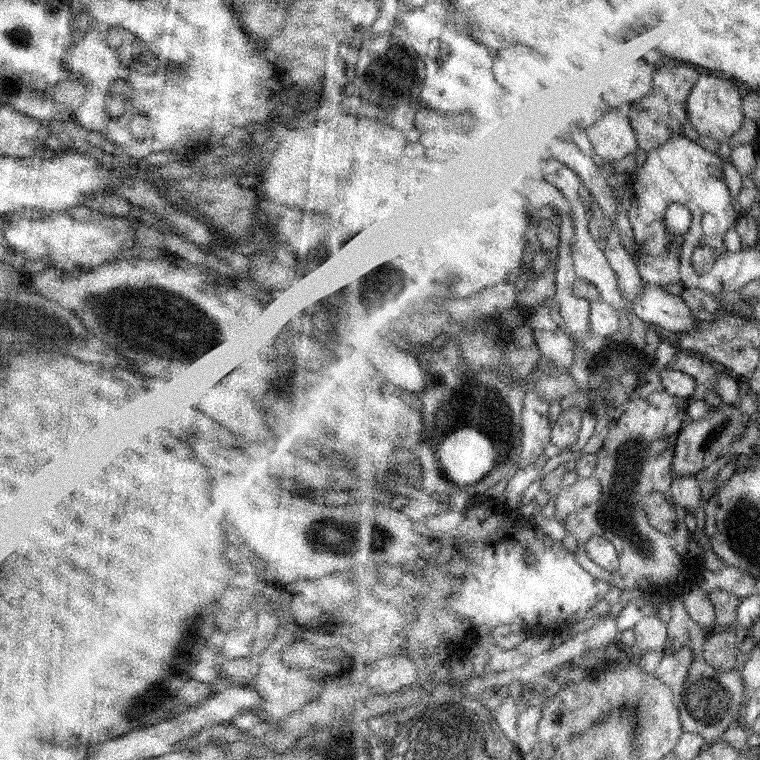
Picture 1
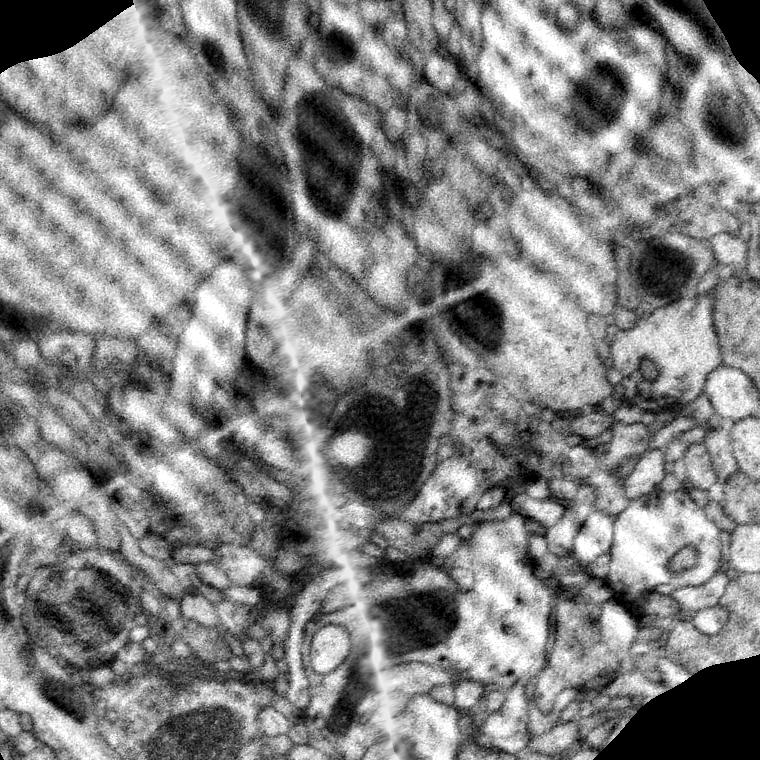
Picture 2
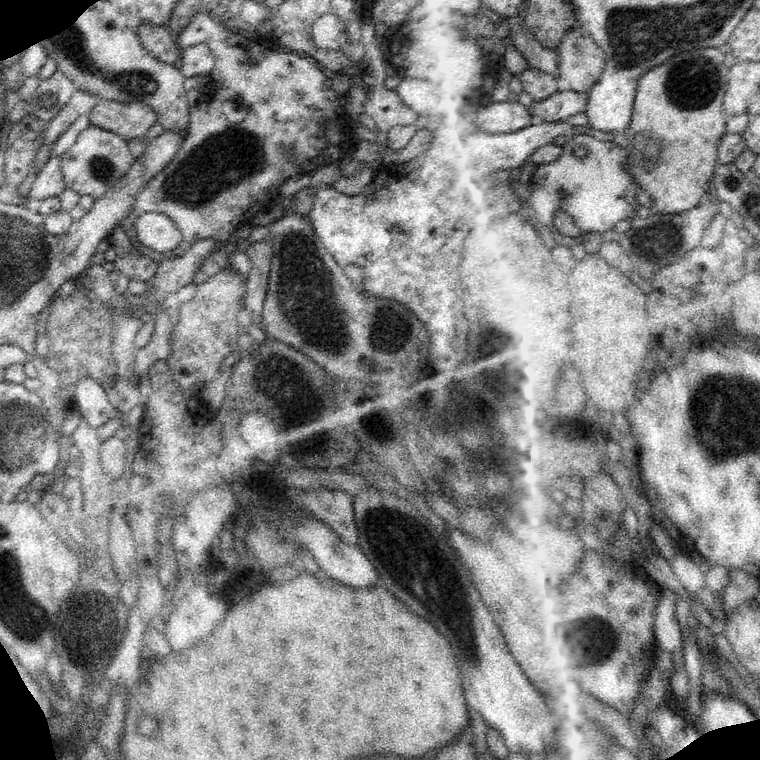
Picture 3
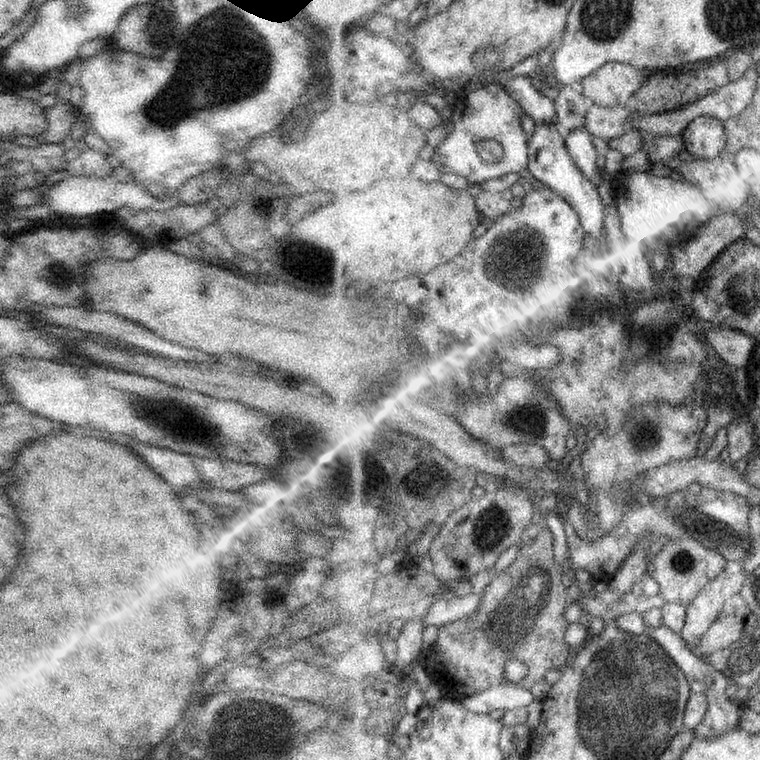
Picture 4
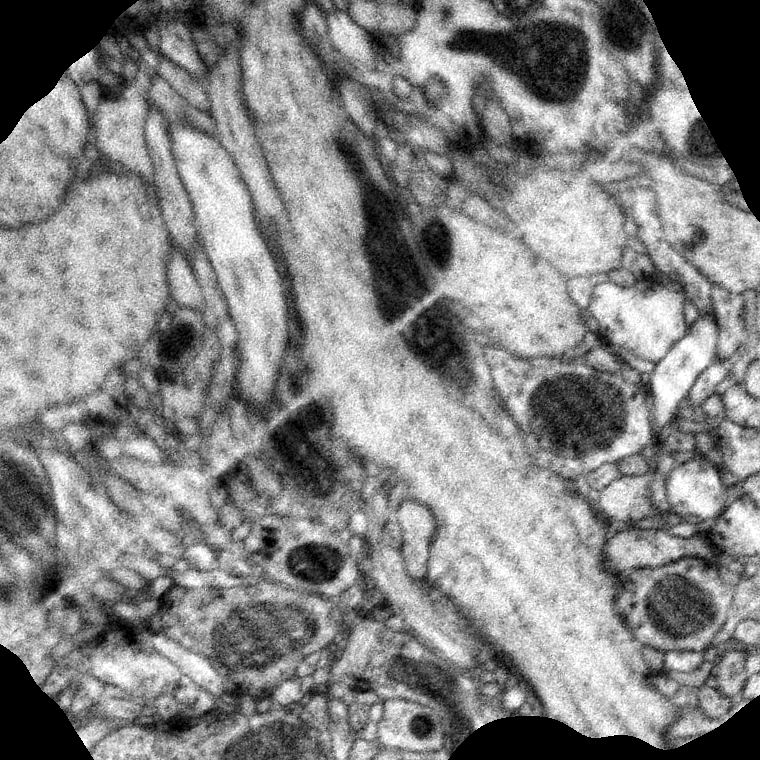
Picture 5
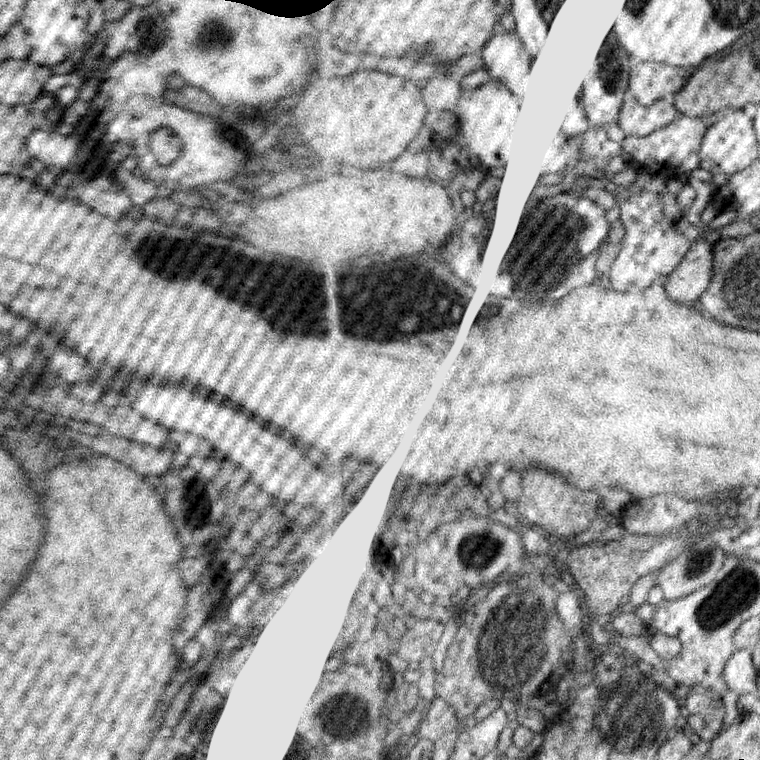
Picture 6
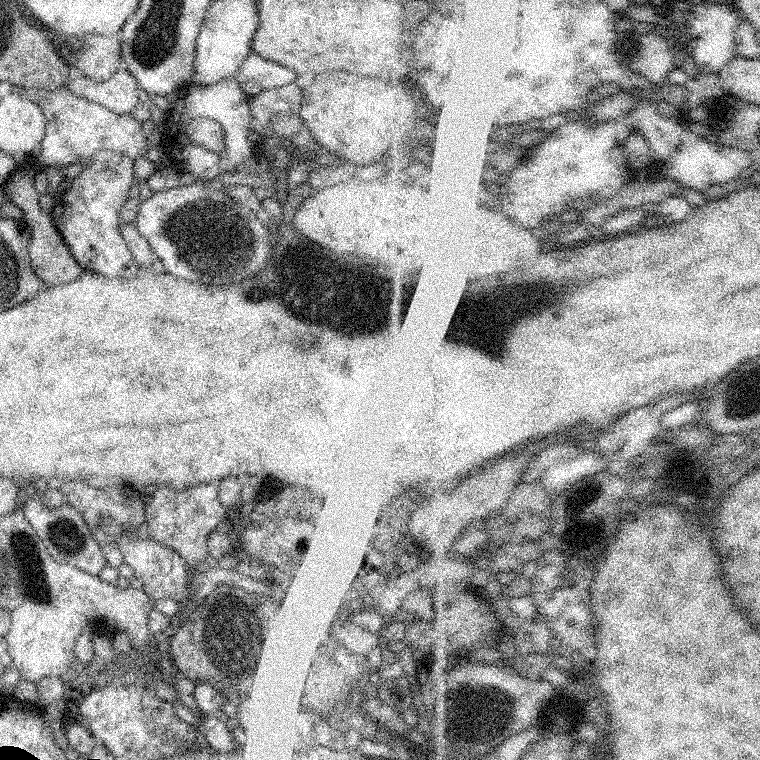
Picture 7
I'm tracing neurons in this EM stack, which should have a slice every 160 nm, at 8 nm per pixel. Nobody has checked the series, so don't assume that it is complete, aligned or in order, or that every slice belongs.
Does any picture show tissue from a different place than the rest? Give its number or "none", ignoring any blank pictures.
none

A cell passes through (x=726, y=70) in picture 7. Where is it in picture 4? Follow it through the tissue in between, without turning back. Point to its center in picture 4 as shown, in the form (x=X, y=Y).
(x=10, y=115)

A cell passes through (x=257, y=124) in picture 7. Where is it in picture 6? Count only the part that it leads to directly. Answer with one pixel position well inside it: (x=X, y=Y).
(x=443, y=94)

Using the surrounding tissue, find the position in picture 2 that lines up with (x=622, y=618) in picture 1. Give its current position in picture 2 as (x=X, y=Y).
(x=277, y=689)

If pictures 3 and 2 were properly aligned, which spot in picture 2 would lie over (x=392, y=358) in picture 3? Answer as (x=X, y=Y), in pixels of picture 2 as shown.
(x=395, y=366)

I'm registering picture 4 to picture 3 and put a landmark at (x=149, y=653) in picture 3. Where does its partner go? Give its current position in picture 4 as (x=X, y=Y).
(x=204, y=688)

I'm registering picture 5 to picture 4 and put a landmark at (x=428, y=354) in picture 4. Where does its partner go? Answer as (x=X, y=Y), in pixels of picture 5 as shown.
(x=442, y=402)

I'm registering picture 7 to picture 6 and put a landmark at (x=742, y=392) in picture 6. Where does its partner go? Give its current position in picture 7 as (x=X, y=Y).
(x=18, y=375)

